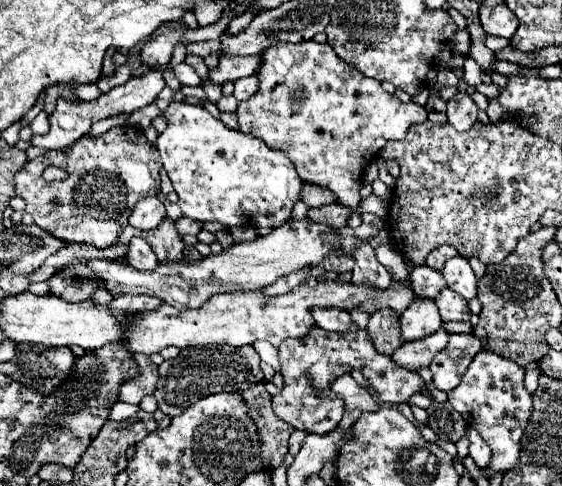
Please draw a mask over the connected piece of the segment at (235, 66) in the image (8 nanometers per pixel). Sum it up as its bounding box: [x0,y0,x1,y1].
[211,55,259,85]

